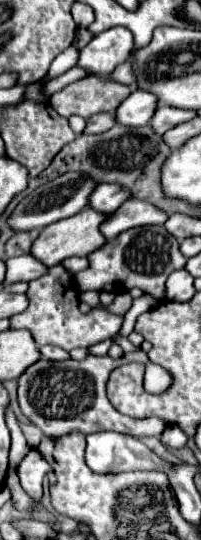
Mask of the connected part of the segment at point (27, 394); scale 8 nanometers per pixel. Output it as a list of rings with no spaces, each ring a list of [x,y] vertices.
[[[143,349],[125,353],[121,359],[111,359],[107,357],[97,357],[89,355],[85,361],[47,361],[39,359],[27,371],[19,377],[19,403],[21,411],[31,423],[35,423],[47,437],[63,437],[71,431],[79,433],[99,433],[99,431],[117,431],[133,437],[161,437],[163,429],[167,423],[163,419],[135,419],[135,417],[125,417],[123,413],[115,411],[113,405],[109,403],[105,395],[105,385],[109,379],[109,373],[125,363],[131,361],[141,361],[147,363],[147,353]]]

